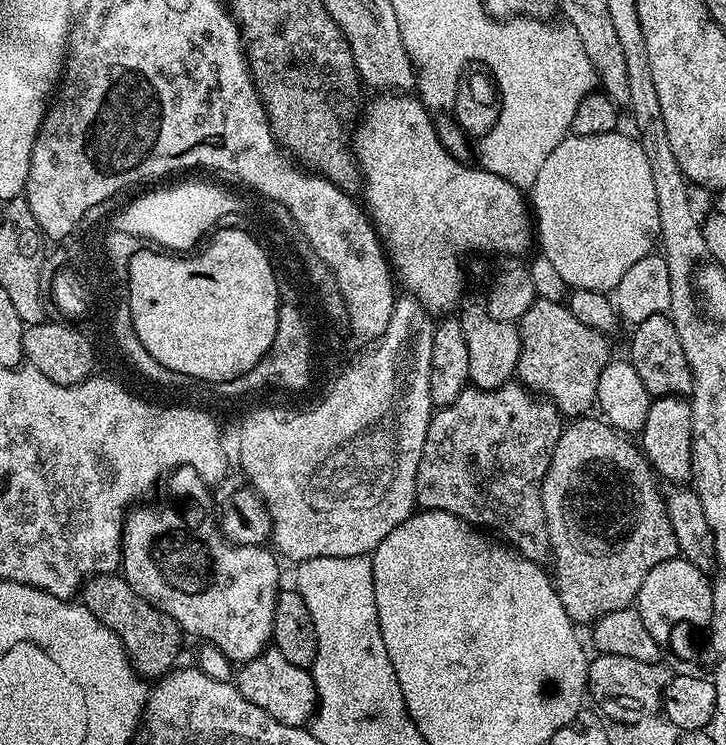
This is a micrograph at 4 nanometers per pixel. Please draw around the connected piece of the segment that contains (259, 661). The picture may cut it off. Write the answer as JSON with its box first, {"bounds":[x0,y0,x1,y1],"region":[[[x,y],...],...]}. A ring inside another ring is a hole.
{"bounds":[234,646,316,728],"region":[[[274,646],[265,648],[262,654],[239,665],[238,671],[240,673],[234,677],[237,690],[278,722],[303,728],[316,715],[316,687],[311,671],[294,666],[294,662],[289,662]]]}

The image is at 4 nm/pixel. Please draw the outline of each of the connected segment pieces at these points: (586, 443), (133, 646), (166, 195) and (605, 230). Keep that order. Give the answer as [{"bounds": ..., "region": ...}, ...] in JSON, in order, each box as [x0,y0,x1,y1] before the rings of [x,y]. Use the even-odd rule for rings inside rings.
[{"bounds":[542,414,680,626],"region":[[[585,414],[571,422],[565,423],[564,431],[560,433],[558,442],[554,446],[554,454],[550,458],[550,470],[546,470],[546,478],[542,482],[542,510],[546,514],[546,530],[548,531],[548,546],[550,549],[550,564],[556,567],[554,571],[554,583],[558,598],[562,598],[562,606],[566,606],[566,614],[577,626],[591,625],[600,619],[601,616],[610,614],[614,610],[622,610],[629,607],[635,601],[642,581],[658,562],[677,559],[680,547],[674,538],[674,530],[670,526],[668,517],[668,506],[665,497],[660,496],[661,485],[658,483],[658,476],[653,471],[652,465],[648,463],[647,456],[635,443],[632,444],[627,435],[617,432],[610,427],[603,419],[592,414]]]},{"bounds":[82,575,186,678],"region":[[[123,575],[89,576],[82,585],[82,603],[100,624],[106,625],[124,644],[136,675],[141,678],[161,678],[177,667],[180,647],[186,641],[185,633],[162,610],[158,610],[146,598],[134,594]],[[84,596],[84,597],[83,597]]]},{"bounds":[114,184,235,250],"region":[[[176,184],[173,188],[160,188],[157,192],[148,192],[145,196],[130,201],[125,206],[124,212],[117,214],[114,228],[141,236],[145,241],[164,250],[192,250],[217,225],[227,221],[224,219],[235,208],[235,198],[226,189],[219,188],[216,184]]]},{"bounds":[530,130,660,292],"region":[[[617,130],[598,135],[575,135],[570,134],[554,148],[553,153],[546,158],[545,164],[538,170],[534,186],[530,189],[530,206],[534,219],[534,228],[538,246],[540,244],[541,255],[544,255],[555,269],[560,273],[564,282],[571,288],[594,290],[595,292],[610,292],[616,288],[619,279],[638,259],[651,255],[657,240],[659,239],[660,223],[658,222],[658,202],[654,189],[654,180],[651,177],[649,159],[642,150],[639,139],[622,134]]]}]

